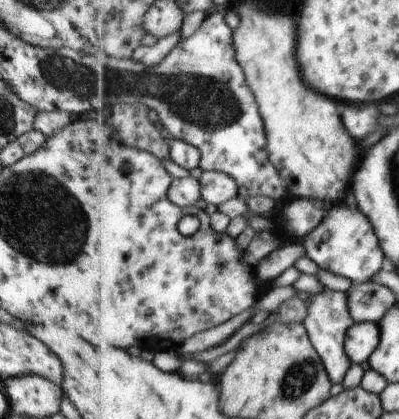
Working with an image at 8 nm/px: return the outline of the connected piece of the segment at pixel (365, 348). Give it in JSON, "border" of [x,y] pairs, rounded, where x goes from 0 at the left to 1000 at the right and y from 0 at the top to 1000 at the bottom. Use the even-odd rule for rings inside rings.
{"border":[[[900,768],[872,790],[867,835],[885,864],[905,869],[927,862],[955,819],[955,778],[950,768]]]}

